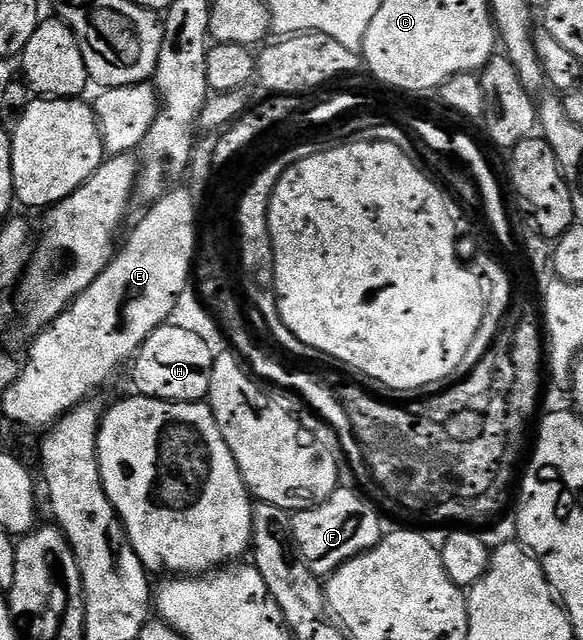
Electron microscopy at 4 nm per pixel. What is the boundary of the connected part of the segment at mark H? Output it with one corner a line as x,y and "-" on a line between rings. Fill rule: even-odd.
165,325
154,329
150,337
134,356
132,367
132,383
139,394
145,395
147,399
163,399
165,403
199,403
207,400
210,389
210,373
212,372
212,360
214,350
196,331
188,327
172,327

